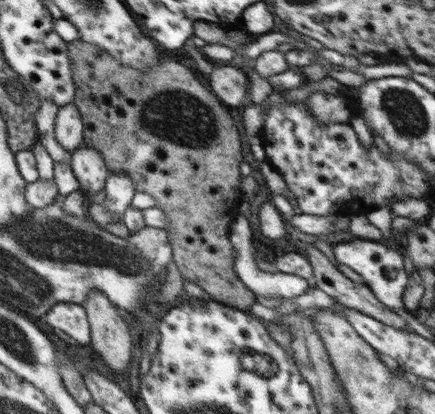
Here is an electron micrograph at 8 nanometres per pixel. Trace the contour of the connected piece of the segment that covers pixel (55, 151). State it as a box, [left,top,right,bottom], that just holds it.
[35,100,70,162]

